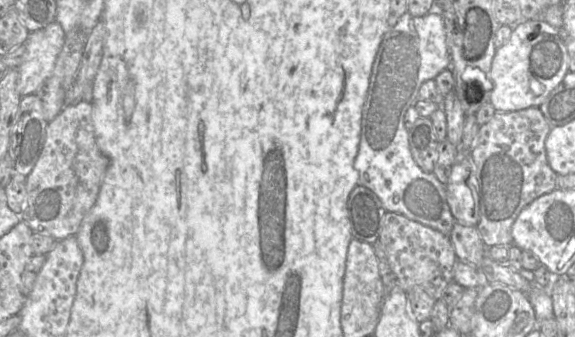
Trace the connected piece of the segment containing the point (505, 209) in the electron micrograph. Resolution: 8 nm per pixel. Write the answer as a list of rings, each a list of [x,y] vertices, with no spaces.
[[[539,107],[497,112],[484,125],[481,125],[477,139],[469,151],[475,165],[477,192],[479,195],[480,218],[476,225],[486,247],[502,246],[509,250],[513,244],[512,225],[520,212],[538,197],[557,189],[558,174],[550,167],[545,141],[552,126],[545,119]]]

